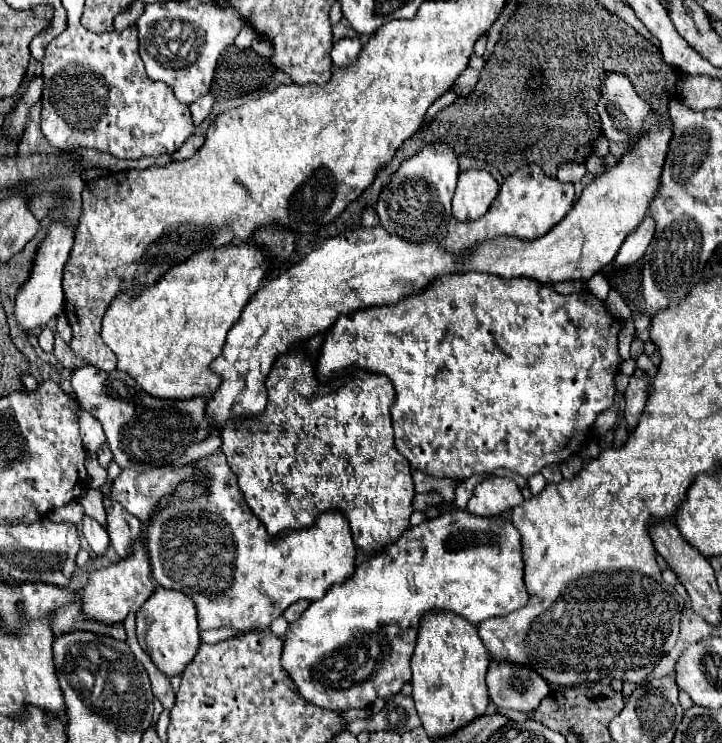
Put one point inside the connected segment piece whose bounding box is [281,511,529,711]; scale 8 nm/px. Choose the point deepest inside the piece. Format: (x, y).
(478, 573)

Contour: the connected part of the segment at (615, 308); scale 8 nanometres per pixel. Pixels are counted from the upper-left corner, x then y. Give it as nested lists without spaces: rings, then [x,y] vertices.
[[[615,289],[609,291],[609,295],[607,295],[607,299],[605,299],[605,305],[607,305],[607,309],[613,313],[613,317],[617,317],[619,320],[625,320],[631,316],[629,304]]]

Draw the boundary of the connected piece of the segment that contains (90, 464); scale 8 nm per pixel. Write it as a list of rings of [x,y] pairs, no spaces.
[[[85,449],[85,467],[87,467],[87,473],[89,473],[89,487],[93,489],[99,489],[105,481],[107,481],[107,469],[103,469],[99,463],[97,463],[97,455],[87,451]]]

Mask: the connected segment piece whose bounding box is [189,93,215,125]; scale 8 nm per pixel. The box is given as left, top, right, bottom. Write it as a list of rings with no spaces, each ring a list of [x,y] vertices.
[[[207,93],[207,95],[203,95],[201,99],[197,99],[195,103],[189,105],[189,107],[191,107],[191,113],[193,113],[193,121],[195,121],[195,125],[199,125],[203,119],[207,119],[207,115],[211,113],[213,103],[215,103],[213,95]]]

